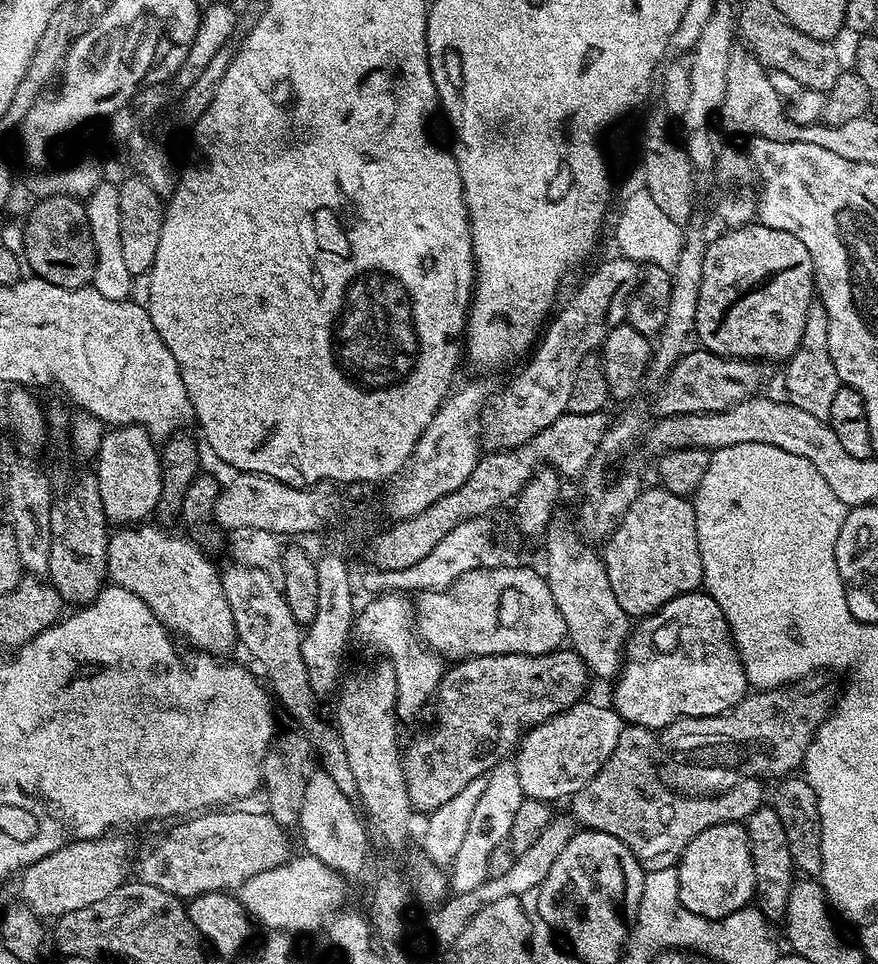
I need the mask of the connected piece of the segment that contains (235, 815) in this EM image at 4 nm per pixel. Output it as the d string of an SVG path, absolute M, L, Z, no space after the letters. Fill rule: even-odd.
M228 808L210 810L194 817L179 821L165 835L153 838L153 847L146 847L134 860L134 874L141 883L158 887L160 890L189 900L206 892L236 890L254 874L270 870L285 863L289 856L288 838L285 827L277 822L271 813L252 812Z

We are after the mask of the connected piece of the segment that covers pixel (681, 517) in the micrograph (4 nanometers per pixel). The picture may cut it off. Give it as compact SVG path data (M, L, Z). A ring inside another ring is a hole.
M659 486L647 488L638 492L602 544L610 587L631 618L651 616L668 600L695 592L704 582L695 503L689 497L670 494L670 490Z

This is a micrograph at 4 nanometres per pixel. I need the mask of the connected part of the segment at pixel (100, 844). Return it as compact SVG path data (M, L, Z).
M105 834L97 840L73 840L23 869L18 876L23 907L41 918L55 918L114 894L125 883L124 875L130 872L128 840L116 835L120 834Z

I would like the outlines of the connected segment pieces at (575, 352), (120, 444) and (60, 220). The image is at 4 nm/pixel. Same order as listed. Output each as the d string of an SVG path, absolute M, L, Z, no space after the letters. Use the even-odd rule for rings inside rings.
M623 258L617 261L613 276L610 265L600 264L596 272L585 278L584 285L565 302L564 309L547 321L534 351L527 357L528 365L501 390L497 400L495 397L491 401L482 416L482 440L489 449L522 446L568 411L570 390L574 387L572 375L584 358L603 345L613 319L612 300L623 305L638 280L638 268L633 261Z
M137 424L112 426L103 433L100 449L94 455L94 471L98 490L102 494L104 509L109 521L116 526L135 526L147 521L153 515L162 494L162 474L160 473L160 453L157 441L153 440L146 429Z
M68 196L46 197L37 199L32 205L32 213L28 221L23 221L24 253L22 260L30 269L33 277L54 282L54 286L67 288L87 288L94 278L96 255L94 254L94 238L90 238L90 222L86 222L86 210L79 199Z

